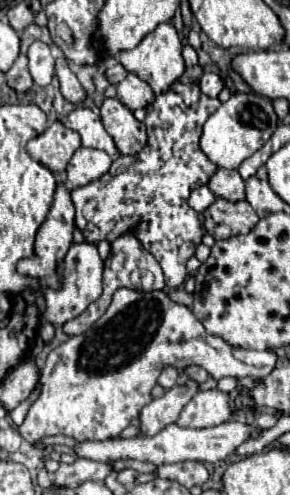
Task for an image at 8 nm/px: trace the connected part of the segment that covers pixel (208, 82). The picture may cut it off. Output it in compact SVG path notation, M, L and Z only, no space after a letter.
M204 74L204 76L200 78L200 90L202 90L206 96L210 96L210 98L216 98L222 88L224 88L224 82L220 80L218 74Z

